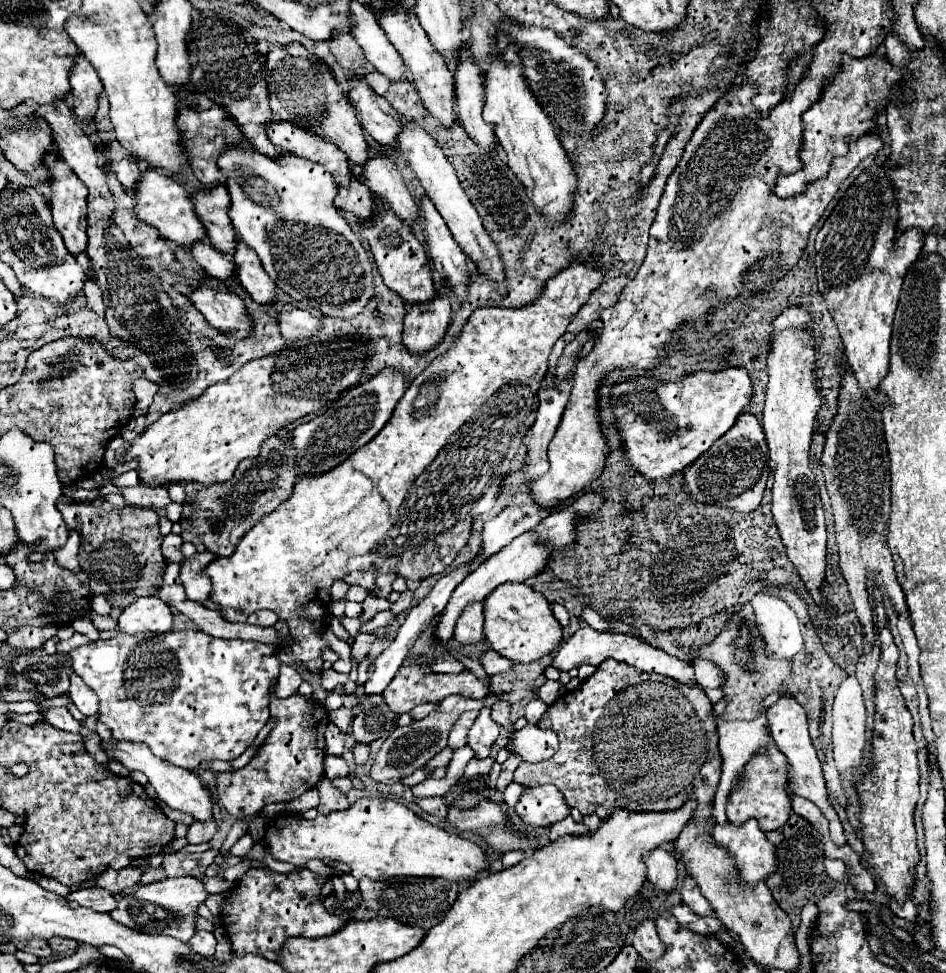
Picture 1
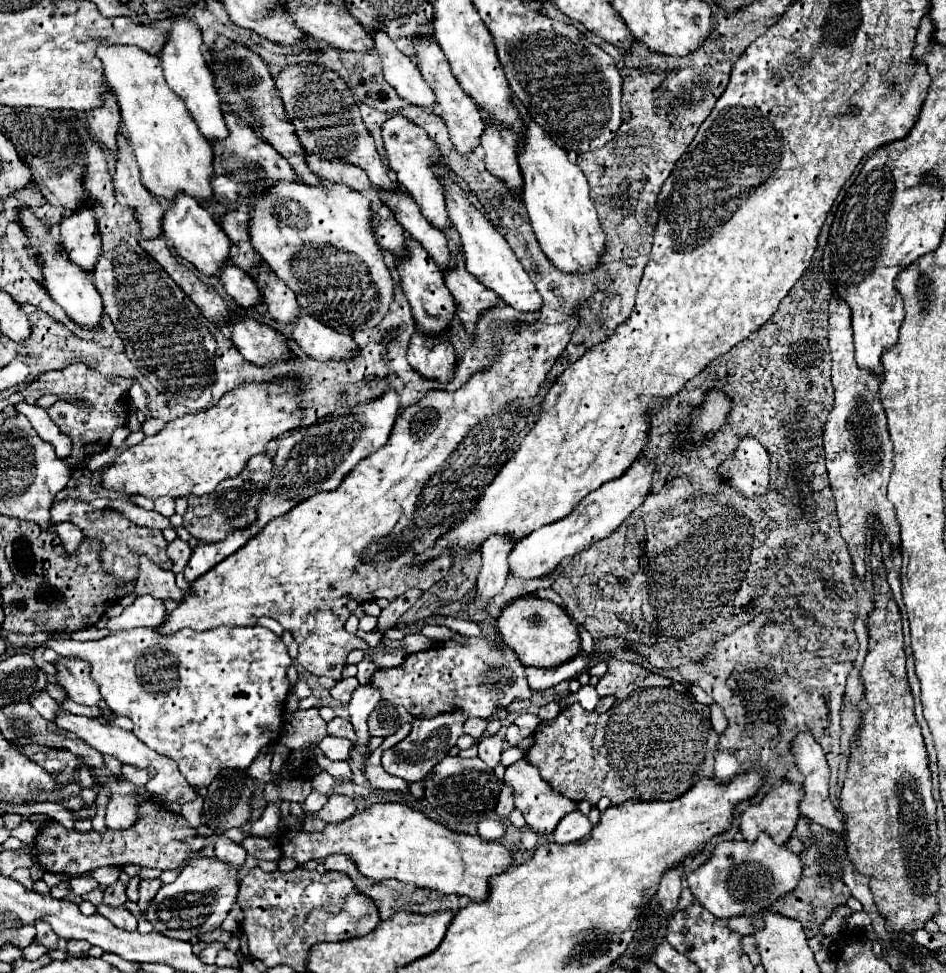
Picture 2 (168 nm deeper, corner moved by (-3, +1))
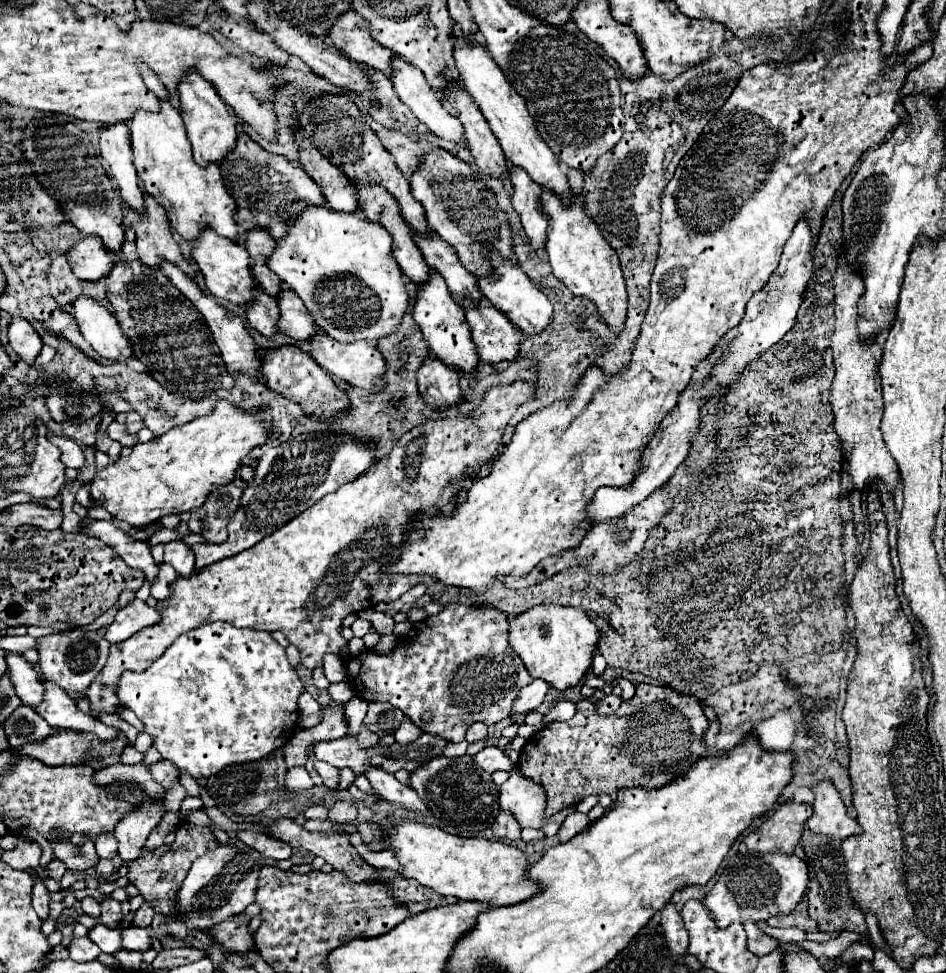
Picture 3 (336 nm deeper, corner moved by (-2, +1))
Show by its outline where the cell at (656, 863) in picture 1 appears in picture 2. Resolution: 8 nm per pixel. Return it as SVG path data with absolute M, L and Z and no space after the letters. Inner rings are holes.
M680 867L666 869L666 873L662 875L656 897L666 913L672 913L676 909L676 903L680 897Z

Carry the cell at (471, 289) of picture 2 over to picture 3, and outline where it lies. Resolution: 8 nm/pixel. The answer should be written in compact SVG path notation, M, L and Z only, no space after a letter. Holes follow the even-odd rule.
M481 299L477 307L471 303L461 305L465 307L467 323L481 361L493 365L495 371L505 371L509 363L519 357L519 343L523 341L521 331L517 331L501 311L487 303L487 299Z

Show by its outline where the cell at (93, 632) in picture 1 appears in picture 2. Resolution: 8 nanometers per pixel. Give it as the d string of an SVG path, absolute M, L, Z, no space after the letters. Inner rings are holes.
M152 595L138 597L130 607L122 611L122 615L108 619L108 631L128 631L136 627L160 627L166 621L166 607L162 599Z

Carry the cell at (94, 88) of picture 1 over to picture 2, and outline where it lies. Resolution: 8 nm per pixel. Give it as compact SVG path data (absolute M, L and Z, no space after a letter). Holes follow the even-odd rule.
M106 91L102 107L88 111L88 125L98 141L102 141L112 151L116 149L116 131L120 129L120 115L116 95L112 91Z

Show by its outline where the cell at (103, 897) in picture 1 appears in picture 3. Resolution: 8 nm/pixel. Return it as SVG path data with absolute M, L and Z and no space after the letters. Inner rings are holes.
M125 927L123 933L123 947L129 951L147 951L153 947L153 937L141 927Z

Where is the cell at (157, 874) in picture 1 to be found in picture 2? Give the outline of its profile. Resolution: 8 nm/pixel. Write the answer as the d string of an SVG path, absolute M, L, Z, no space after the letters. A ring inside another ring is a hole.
M142 879L140 881L140 899L138 899L138 907L142 911L146 911L148 903L152 901L152 897L156 895L156 891L162 887L160 879Z

